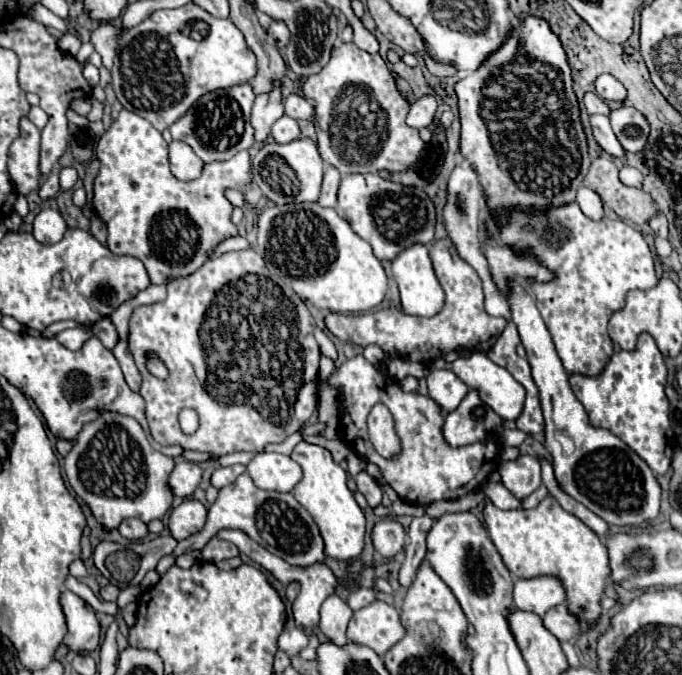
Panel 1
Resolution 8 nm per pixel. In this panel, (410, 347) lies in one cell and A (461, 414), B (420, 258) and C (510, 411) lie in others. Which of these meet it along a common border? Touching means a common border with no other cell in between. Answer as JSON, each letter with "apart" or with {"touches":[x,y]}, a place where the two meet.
{"A":"apart","B":{"touches":[439,285]},"C":{"touches":[480,351]}}

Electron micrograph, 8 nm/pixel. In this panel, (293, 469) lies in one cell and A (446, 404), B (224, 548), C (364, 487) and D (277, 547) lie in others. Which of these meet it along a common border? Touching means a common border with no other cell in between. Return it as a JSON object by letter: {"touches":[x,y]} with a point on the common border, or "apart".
{"A":"apart","B":"apart","C":"apart","D":{"touches":[263,488]}}

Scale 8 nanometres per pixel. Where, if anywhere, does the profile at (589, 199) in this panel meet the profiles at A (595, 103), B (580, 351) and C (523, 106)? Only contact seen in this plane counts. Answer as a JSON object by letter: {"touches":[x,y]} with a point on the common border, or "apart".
{"A":"apart","B":{"touches":[588,216]},"C":{"touches":[577,193]}}

